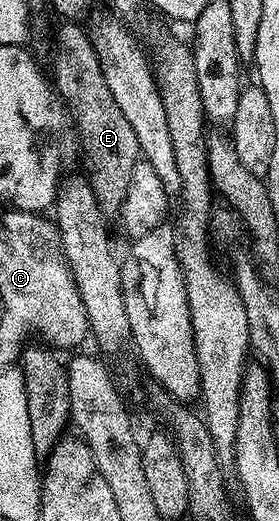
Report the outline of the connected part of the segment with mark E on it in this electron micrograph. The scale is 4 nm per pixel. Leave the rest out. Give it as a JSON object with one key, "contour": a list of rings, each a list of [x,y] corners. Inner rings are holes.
{"contour":[[[67,21],[55,35],[55,75],[53,86],[63,100],[71,122],[81,140],[81,151],[87,154],[87,163],[91,166],[89,180],[91,188],[101,201],[115,199],[121,201],[127,195],[127,186],[133,169],[141,161],[137,137],[133,134],[125,113],[113,101],[109,85],[105,85],[105,73],[97,61],[97,53],[91,44],[91,36],[79,28],[75,21]]]}

